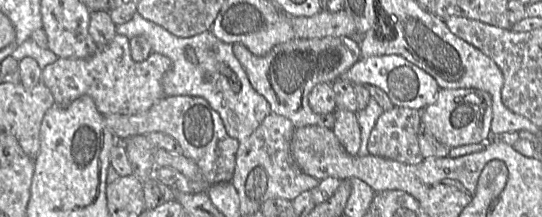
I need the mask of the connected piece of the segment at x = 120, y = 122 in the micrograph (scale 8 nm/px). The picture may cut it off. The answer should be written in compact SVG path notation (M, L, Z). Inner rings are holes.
M163 96L144 112L134 115L112 114L104 118L108 128L119 140L151 132L170 135L179 143L181 154L198 166L209 184L227 183L233 178L240 142L228 135L221 116L203 97Z

